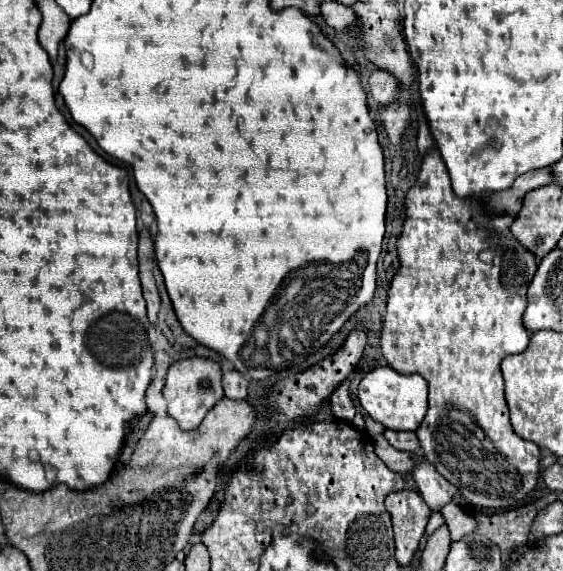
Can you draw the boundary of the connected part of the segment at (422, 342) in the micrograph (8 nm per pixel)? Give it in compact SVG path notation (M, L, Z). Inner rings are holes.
M431 150L425 156L425 160L421 164L421 170L419 170L419 176L417 176L417 186L413 186L409 190L407 198L405 198L405 208L407 208L407 216L405 216L405 224L403 224L403 234L401 234L399 244L397 244L401 266L399 266L399 272L393 276L391 286L389 286L387 316L385 316L385 322L383 322L383 328L381 328L381 350L383 350L383 356L389 362L389 366L395 368L397 372L421 374L427 380L427 384L429 384L429 410L427 410L425 420L421 422L421 426L415 432L417 440L419 440L419 444L423 448L423 456L437 468L437 472L441 476L445 476L453 486L457 486L459 494L467 502L471 502L473 506L493 508L493 510L507 508L507 506L511 506L515 502L521 502L521 500L525 500L529 496L529 492L537 484L539 464L541 464L541 450L539 450L539 446L519 438L513 432L513 428L511 428L509 410L507 410L505 394L503 394L503 376L501 376L501 370L499 370L499 364L501 364L501 360L505 356L523 352L527 348L527 344L529 344L527 328L523 326L523 312L527 308L527 288L529 288L529 282L533 280L535 270L537 270L535 256L531 252L527 252L523 246L519 246L519 242L509 234L509 226L513 224L513 216L499 214L495 218L493 216L487 218L487 214L483 214L477 198L467 198L467 200L455 198L455 192L451 190L451 184L449 184L449 174L447 174L447 170L443 166L443 160L441 160L437 150ZM483 250L491 250L493 252L493 262L485 264L485 262L479 260L479 254Z

